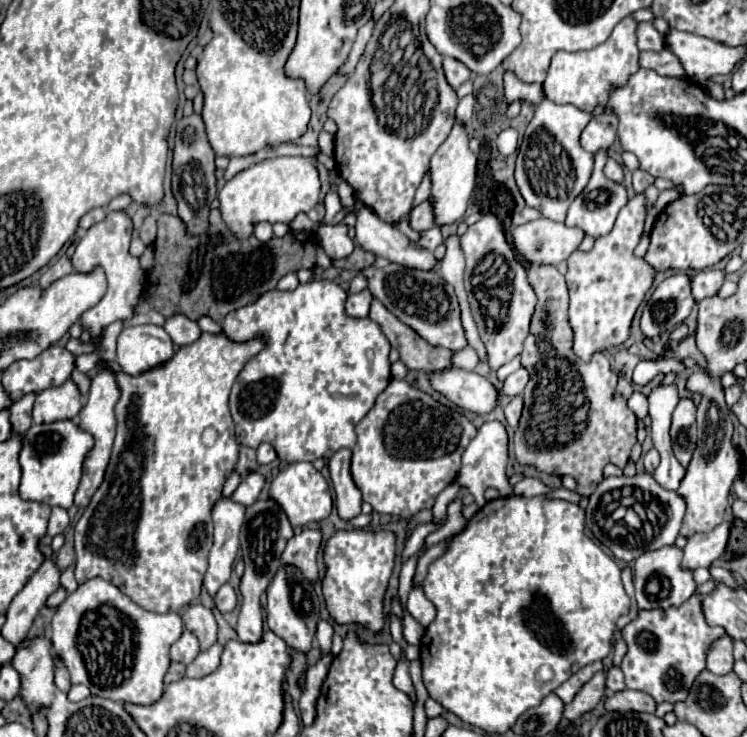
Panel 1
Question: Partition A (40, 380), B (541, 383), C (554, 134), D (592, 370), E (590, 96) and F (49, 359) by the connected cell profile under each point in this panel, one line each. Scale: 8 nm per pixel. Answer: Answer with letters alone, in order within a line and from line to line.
A F
B D
C
E

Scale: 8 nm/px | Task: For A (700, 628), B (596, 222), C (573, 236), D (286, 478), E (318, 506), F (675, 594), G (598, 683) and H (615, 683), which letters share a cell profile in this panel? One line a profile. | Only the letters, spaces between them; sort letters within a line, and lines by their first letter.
A
B
C
D E
F
G
H

